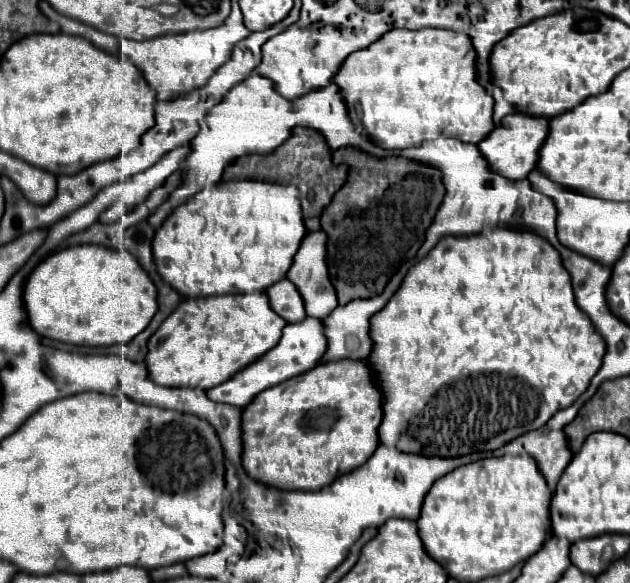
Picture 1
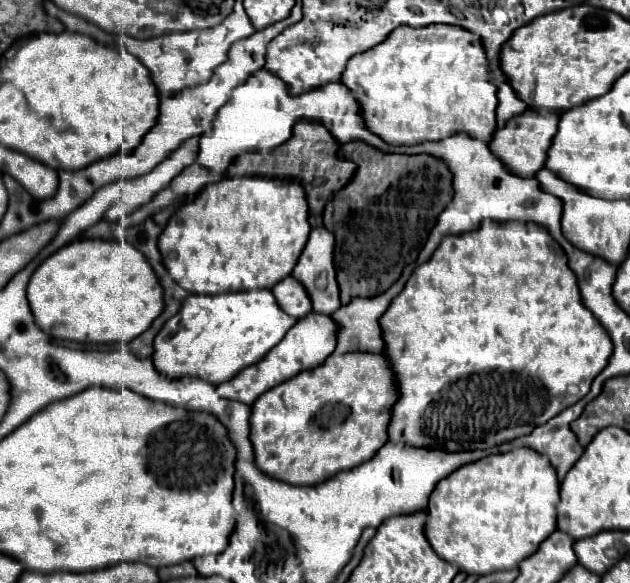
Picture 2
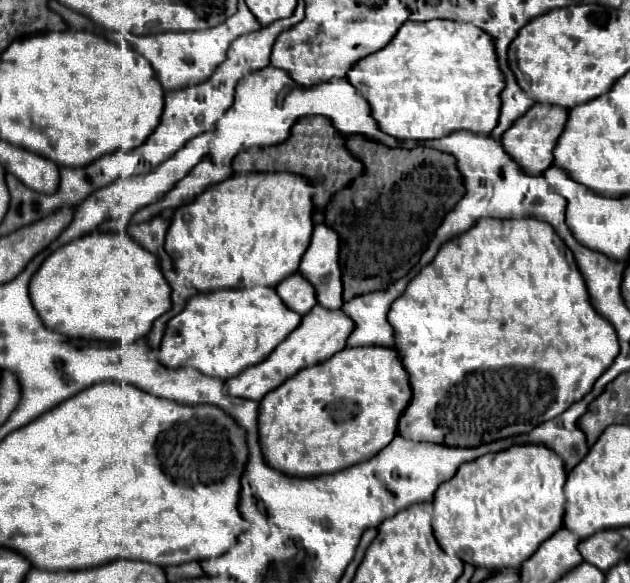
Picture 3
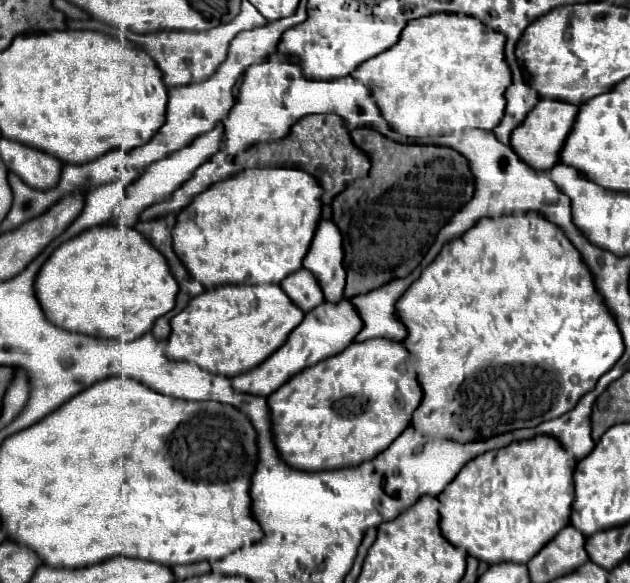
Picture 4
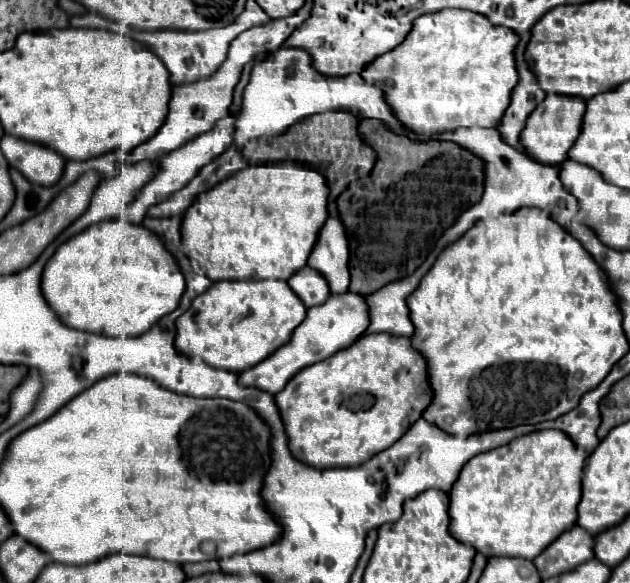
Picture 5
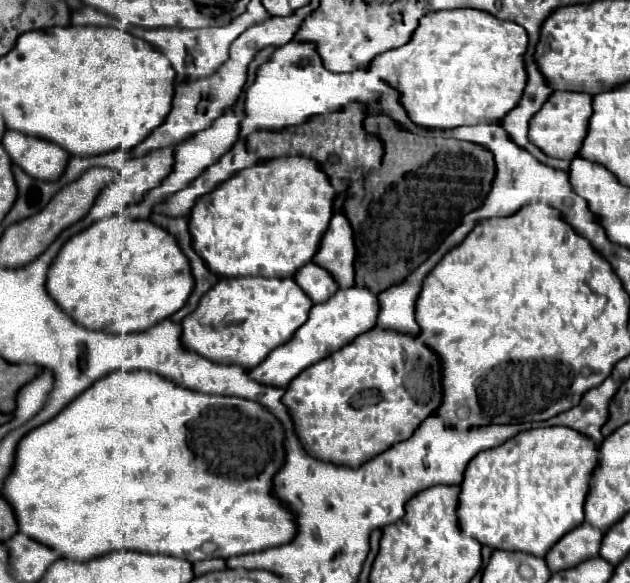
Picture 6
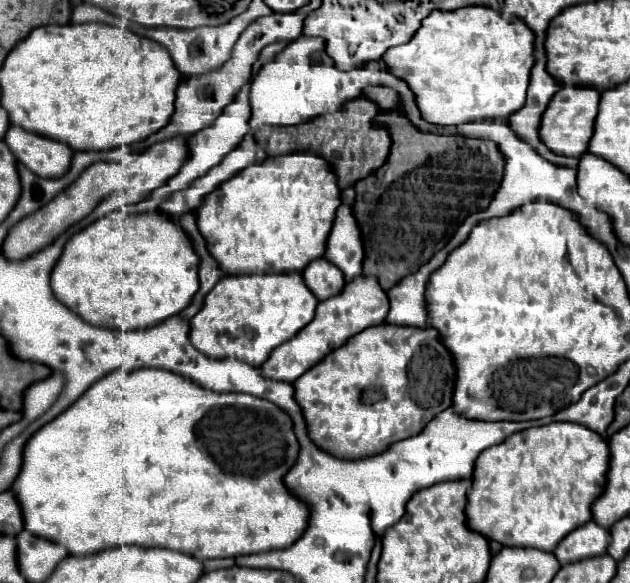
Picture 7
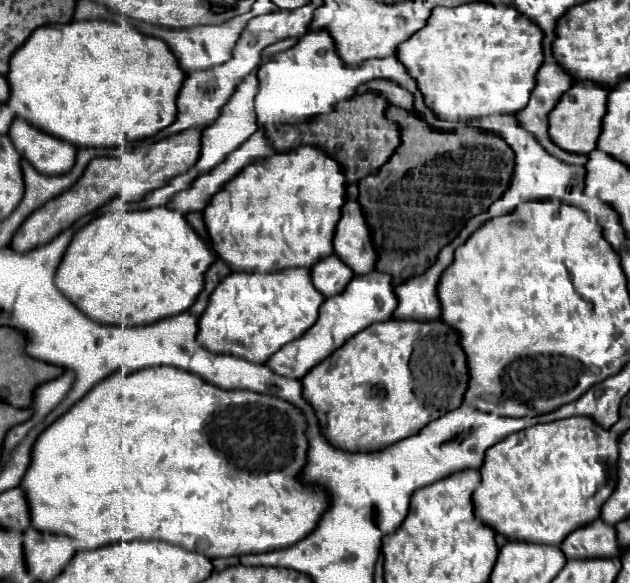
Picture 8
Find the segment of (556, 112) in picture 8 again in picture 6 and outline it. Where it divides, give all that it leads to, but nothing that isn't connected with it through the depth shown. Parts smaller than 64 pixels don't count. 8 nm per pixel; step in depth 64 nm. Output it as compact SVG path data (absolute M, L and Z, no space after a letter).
M552 92L544 106L532 116L528 128L528 140L538 146L546 156L558 160L572 160L576 158L578 148L586 136L588 118L592 114L592 96L582 92Z

